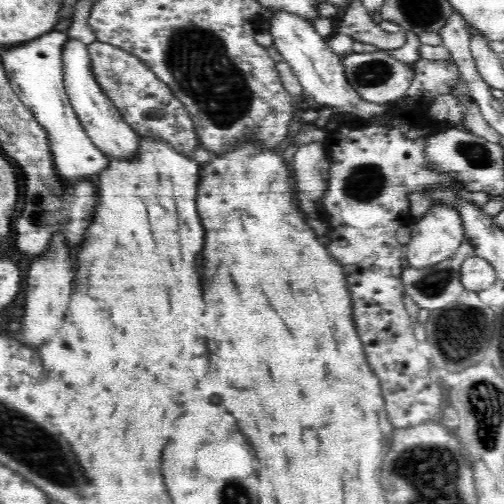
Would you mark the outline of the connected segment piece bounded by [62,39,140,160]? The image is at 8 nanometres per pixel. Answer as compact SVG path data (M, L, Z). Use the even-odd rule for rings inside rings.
M69 39L62 52L64 84L66 94L69 96L70 105L82 124L86 135L102 151L112 159L133 160L139 156L140 140L136 132L124 123L124 119L112 105L111 100L101 92L92 75L87 44L78 39Z

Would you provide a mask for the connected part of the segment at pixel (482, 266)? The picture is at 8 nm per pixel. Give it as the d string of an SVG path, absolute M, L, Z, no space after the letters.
M470 256L463 261L460 280L465 290L472 290L479 293L480 290L486 290L494 284L497 278L494 267L480 256Z

